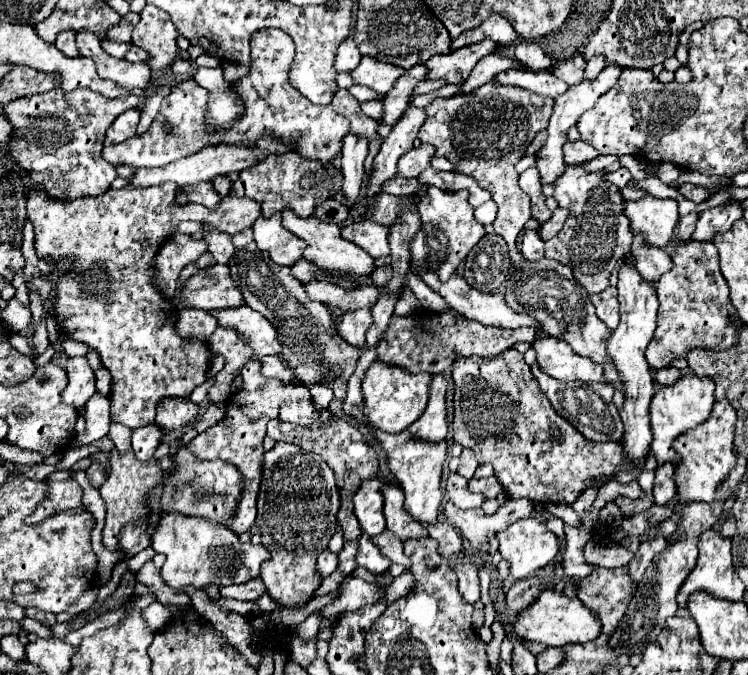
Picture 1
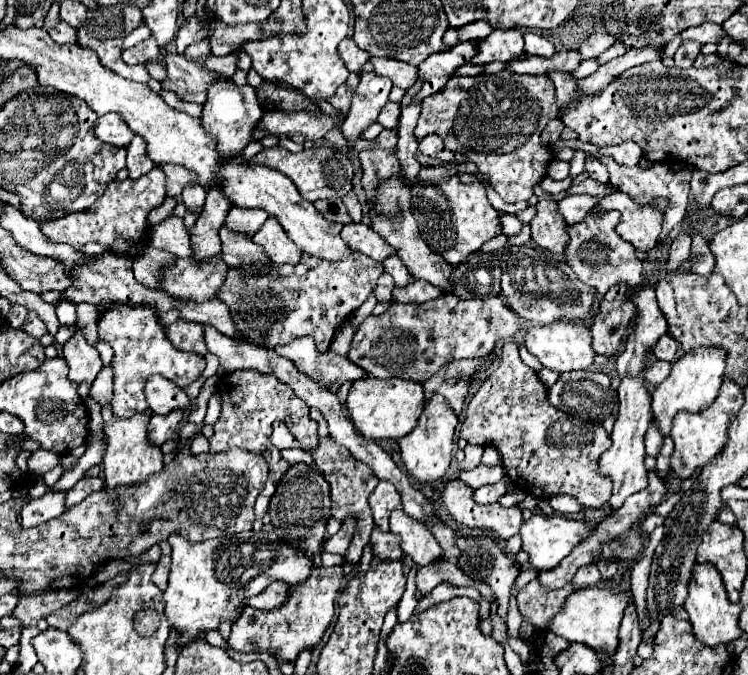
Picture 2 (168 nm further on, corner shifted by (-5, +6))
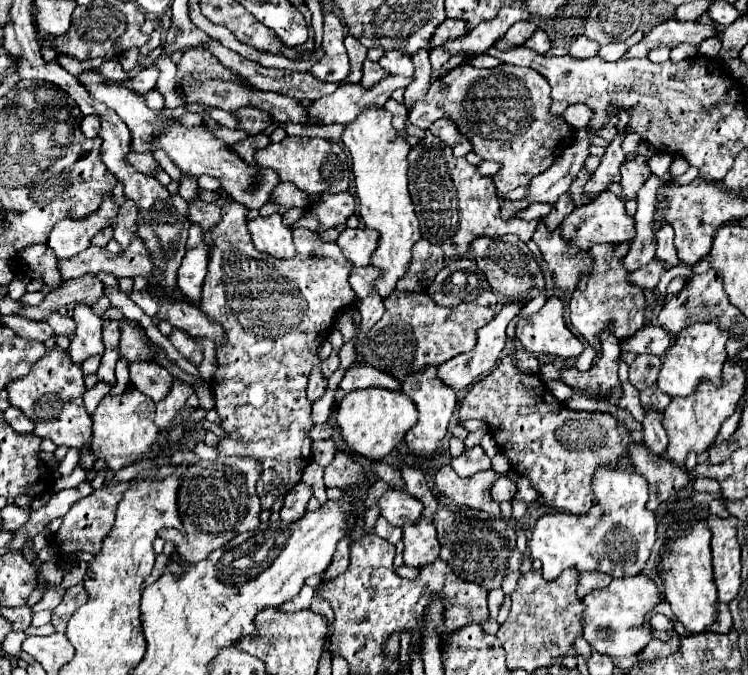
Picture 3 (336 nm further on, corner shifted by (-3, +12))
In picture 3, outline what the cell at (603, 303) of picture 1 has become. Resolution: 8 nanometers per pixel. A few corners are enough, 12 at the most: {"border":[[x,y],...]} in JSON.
{"border":[[603,332],[595,368],[569,367],[561,381],[585,398],[619,404],[619,340]]}

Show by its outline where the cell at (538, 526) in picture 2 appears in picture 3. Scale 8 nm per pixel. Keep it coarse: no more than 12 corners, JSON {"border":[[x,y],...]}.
{"border":[[629,458],[599,468],[587,514],[537,520],[545,580],[567,568],[637,576],[655,514]]}

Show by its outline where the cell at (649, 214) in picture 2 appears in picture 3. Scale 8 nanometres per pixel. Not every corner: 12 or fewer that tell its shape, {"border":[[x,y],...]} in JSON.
{"border":[[609,190],[561,224],[571,254],[635,238],[635,220]]}

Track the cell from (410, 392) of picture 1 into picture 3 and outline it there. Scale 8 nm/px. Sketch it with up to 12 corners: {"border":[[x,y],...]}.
{"border":[[401,390],[345,394],[335,422],[349,454],[383,460],[417,422]]}

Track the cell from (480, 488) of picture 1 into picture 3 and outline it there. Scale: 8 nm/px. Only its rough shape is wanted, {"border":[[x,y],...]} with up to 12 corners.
{"border":[[481,446],[451,460],[459,476],[469,478],[491,468]]}

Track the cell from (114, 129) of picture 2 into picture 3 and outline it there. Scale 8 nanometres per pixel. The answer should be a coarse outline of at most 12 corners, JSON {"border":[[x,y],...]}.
{"border":[[83,116],[81,132],[87,138],[99,134],[99,116]]}

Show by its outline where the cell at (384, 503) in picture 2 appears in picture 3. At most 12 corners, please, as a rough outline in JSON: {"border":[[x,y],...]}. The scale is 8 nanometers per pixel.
{"border":[[387,490],[381,514],[395,526],[417,522],[423,504],[407,490]]}

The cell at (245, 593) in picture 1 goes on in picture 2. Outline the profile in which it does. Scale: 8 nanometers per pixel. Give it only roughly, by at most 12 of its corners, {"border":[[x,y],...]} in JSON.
{"border":[[271,582],[245,602],[251,608],[277,608],[285,602],[283,582]]}

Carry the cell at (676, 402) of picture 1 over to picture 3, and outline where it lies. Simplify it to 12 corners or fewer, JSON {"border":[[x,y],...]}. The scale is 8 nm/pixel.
{"border":[[711,322],[675,336],[657,378],[669,396],[721,382],[731,332]]}

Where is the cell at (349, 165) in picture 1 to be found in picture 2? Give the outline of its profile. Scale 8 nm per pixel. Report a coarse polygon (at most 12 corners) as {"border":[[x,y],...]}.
{"border":[[361,74],[341,126],[347,144],[377,122],[391,90],[389,78]]}

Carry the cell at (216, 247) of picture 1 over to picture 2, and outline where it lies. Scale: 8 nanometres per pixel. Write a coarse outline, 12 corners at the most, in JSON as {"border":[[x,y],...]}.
{"border":[[187,186],[181,196],[189,212],[201,214],[205,190]]}

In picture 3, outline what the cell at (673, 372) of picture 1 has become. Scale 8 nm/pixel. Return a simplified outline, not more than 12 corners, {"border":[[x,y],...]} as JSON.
{"border":[[641,354],[629,366],[629,382],[645,390],[657,380],[661,360]]}

